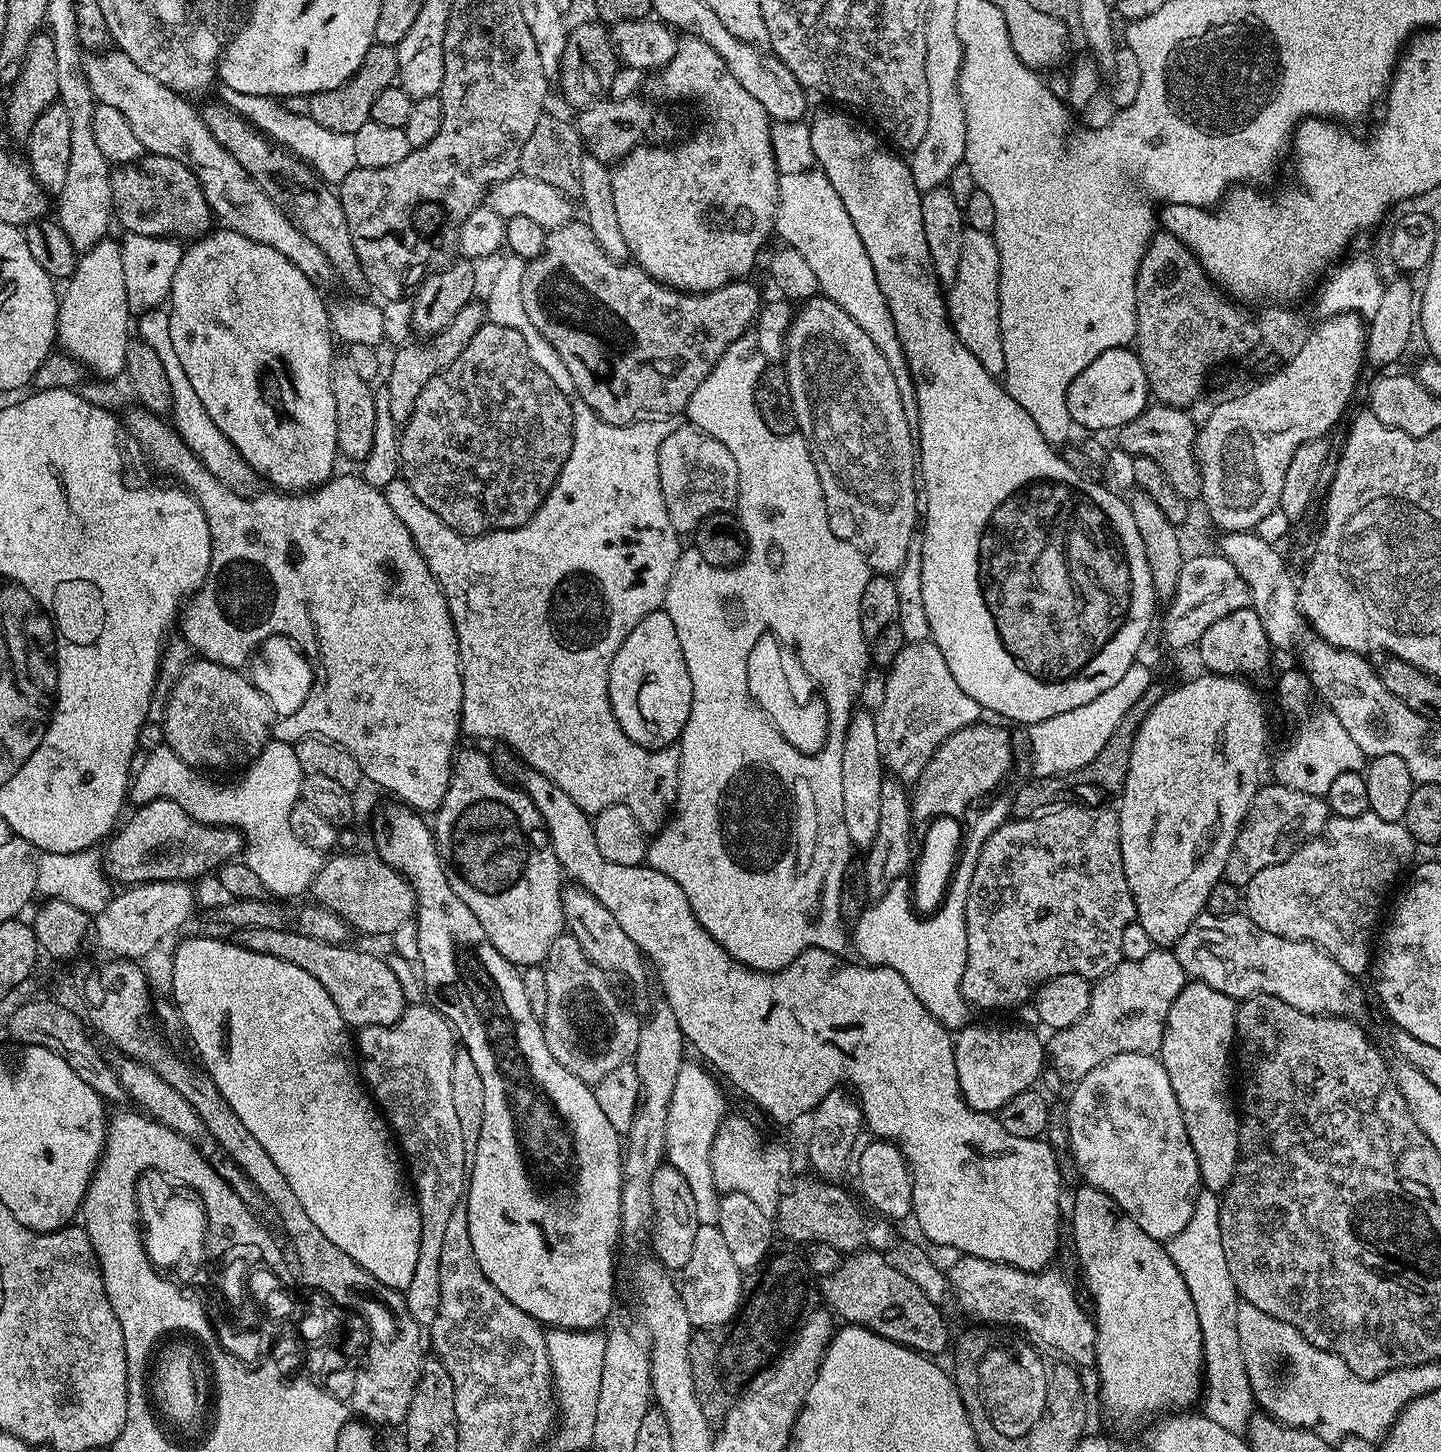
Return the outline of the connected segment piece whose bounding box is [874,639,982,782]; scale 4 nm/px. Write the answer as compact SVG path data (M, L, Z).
M931 639L905 643L904 648L898 654L898 658L894 658L894 662L887 665L886 672L888 672L888 677L884 680L884 697L880 700L880 709L875 709L874 712L876 729L878 730L878 750L884 759L885 769L893 777L901 782L915 782L922 774L922 770L926 770L930 758L934 758L938 746L942 746L942 742L946 742L946 738L950 738L950 734L954 734L959 728L977 723L981 719L982 709L978 702L974 702L974 698L970 698L970 694L966 694L966 690L962 690L962 686L958 686L958 682L954 682L954 674L950 674L950 666L946 666L946 658L942 658L942 650L938 650L938 646L932 643Z

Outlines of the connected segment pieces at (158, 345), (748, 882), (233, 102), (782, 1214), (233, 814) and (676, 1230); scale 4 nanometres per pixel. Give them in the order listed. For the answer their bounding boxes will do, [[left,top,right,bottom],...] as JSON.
[[137,307,261,499],[646,333,873,972],[219,87,356,173],[774,1178,866,1254],[130,738,325,897],[650,1162,700,1273]]

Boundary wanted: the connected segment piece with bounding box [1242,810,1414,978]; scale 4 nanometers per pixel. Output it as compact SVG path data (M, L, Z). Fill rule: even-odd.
M1371 810L1366 814L1358 814L1358 818L1332 816L1324 831L1296 848L1290 858L1274 866L1266 866L1266 870L1258 870L1258 874L1250 878L1248 887L1242 892L1243 911L1254 922L1254 926L1270 930L1270 934L1278 934L1282 938L1308 940L1334 958L1334 962L1338 962L1338 966L1342 966L1349 976L1360 978L1367 968L1369 971L1374 956L1372 927L1380 916L1380 907L1388 891L1413 863L1412 848L1413 838L1403 823L1386 822L1386 818L1378 818L1378 814Z

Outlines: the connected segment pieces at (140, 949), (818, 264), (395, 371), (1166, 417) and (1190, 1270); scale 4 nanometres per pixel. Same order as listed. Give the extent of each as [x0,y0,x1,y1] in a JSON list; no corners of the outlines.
[[94,881,196,961],[774,170,918,426],[386,298,486,426],[1119,403,1202,502],[1166,1190,1254,1433]]

